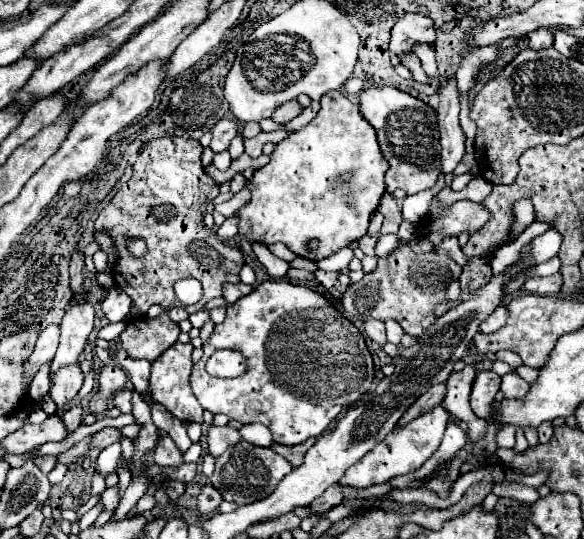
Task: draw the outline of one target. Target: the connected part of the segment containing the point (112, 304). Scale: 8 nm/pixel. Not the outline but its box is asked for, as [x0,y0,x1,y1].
[101,286,131,322]

